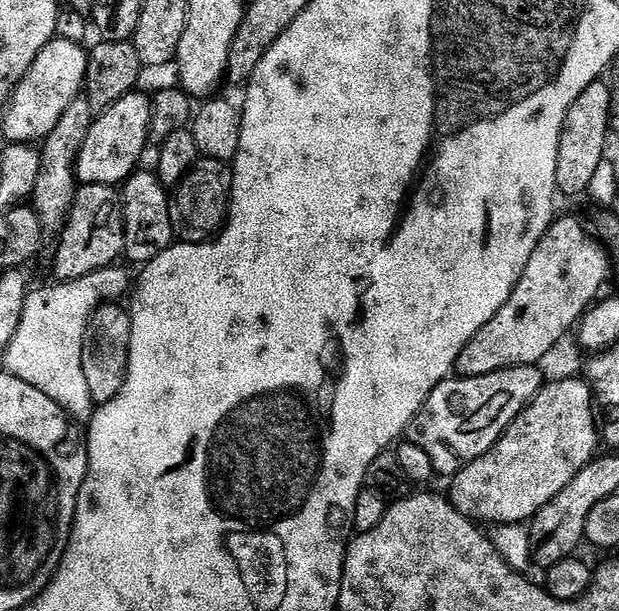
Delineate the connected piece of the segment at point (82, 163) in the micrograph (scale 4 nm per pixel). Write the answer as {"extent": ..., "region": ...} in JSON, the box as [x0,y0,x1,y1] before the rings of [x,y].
{"extent":[76,92,151,187],"region":[[[133,92],[122,96],[110,108],[99,111],[95,115],[90,132],[76,157],[77,183],[89,186],[102,184],[103,186],[119,187],[127,182],[131,174],[136,173],[141,165],[140,157],[144,149],[149,149],[148,129],[150,128],[151,102],[148,94]]]}

